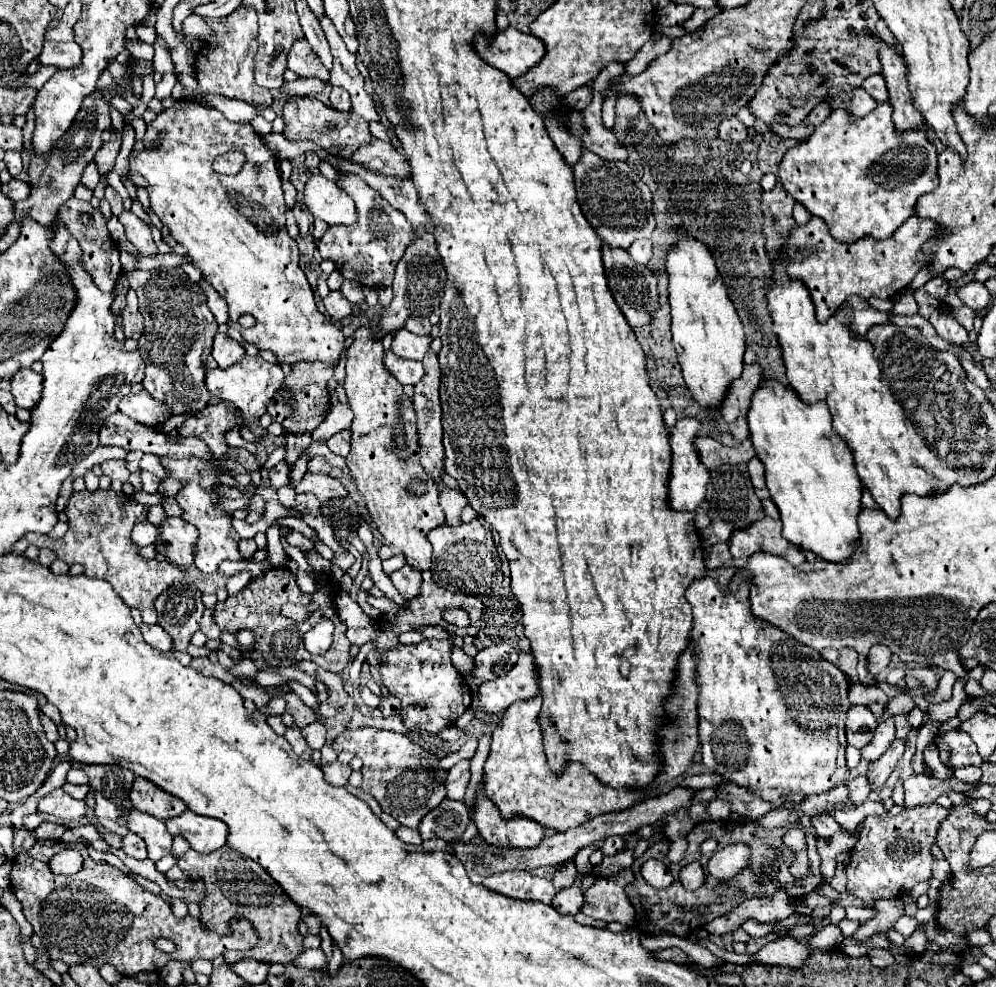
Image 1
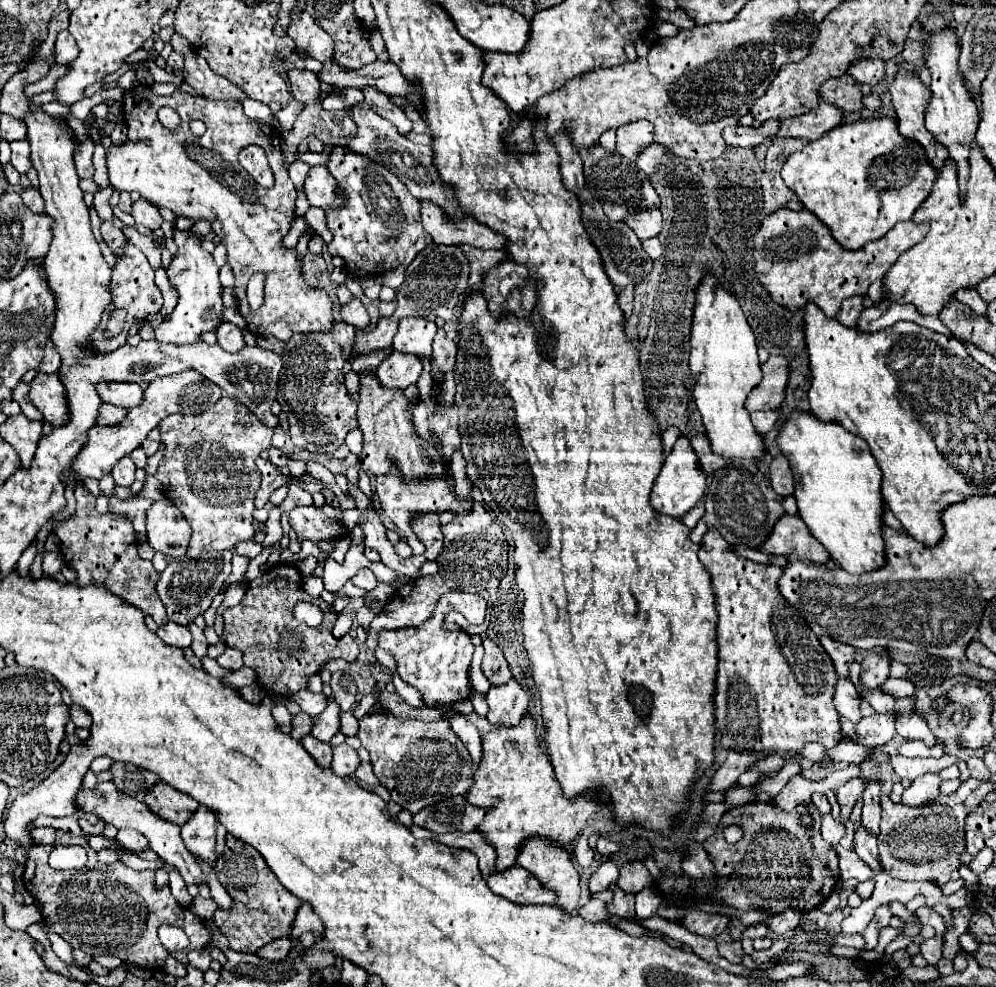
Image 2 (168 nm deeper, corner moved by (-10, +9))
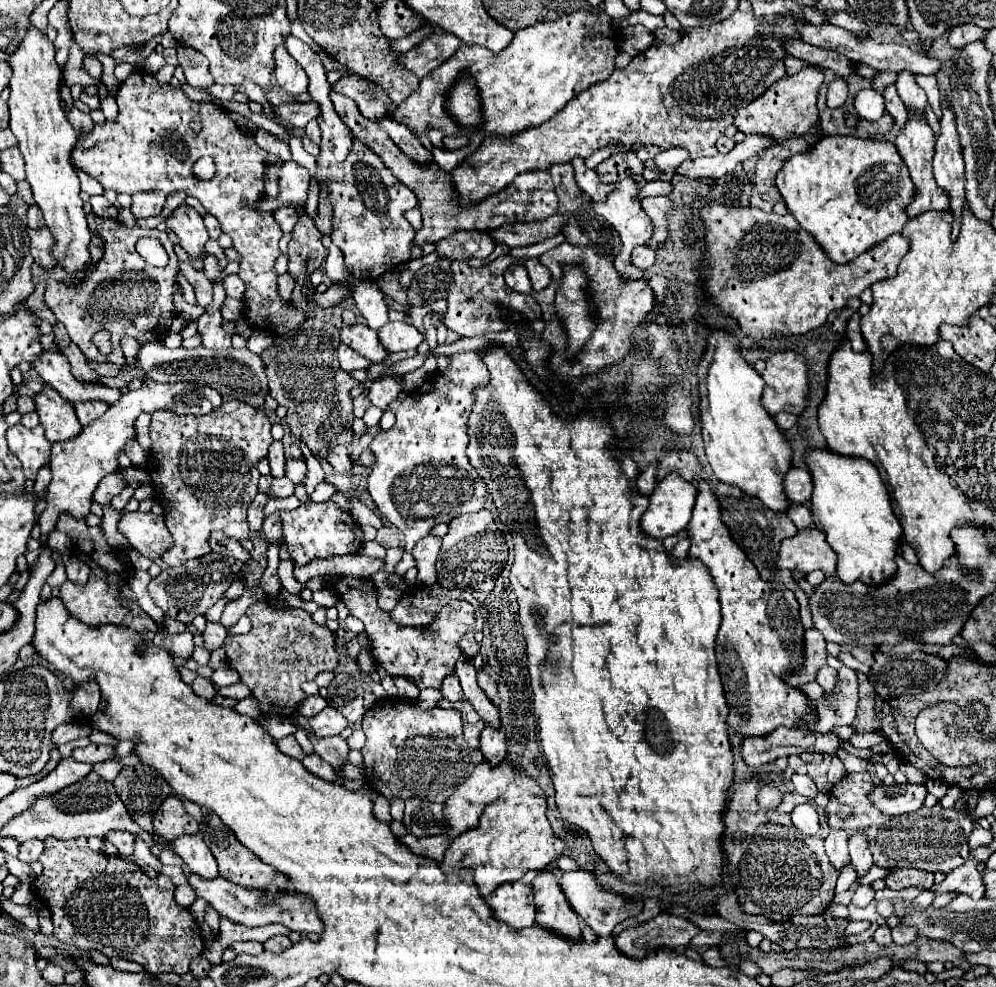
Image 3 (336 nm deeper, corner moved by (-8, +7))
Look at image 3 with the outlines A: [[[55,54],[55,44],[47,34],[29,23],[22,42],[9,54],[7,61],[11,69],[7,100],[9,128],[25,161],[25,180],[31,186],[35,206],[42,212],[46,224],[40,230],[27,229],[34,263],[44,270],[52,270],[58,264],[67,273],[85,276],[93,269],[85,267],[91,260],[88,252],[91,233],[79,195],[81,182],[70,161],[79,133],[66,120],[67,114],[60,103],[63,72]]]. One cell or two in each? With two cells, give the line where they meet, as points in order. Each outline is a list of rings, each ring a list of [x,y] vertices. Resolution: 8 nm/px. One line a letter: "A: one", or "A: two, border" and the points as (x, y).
A: two, border (45, 226), (54, 236), (54, 246), (51, 252), (57, 263)

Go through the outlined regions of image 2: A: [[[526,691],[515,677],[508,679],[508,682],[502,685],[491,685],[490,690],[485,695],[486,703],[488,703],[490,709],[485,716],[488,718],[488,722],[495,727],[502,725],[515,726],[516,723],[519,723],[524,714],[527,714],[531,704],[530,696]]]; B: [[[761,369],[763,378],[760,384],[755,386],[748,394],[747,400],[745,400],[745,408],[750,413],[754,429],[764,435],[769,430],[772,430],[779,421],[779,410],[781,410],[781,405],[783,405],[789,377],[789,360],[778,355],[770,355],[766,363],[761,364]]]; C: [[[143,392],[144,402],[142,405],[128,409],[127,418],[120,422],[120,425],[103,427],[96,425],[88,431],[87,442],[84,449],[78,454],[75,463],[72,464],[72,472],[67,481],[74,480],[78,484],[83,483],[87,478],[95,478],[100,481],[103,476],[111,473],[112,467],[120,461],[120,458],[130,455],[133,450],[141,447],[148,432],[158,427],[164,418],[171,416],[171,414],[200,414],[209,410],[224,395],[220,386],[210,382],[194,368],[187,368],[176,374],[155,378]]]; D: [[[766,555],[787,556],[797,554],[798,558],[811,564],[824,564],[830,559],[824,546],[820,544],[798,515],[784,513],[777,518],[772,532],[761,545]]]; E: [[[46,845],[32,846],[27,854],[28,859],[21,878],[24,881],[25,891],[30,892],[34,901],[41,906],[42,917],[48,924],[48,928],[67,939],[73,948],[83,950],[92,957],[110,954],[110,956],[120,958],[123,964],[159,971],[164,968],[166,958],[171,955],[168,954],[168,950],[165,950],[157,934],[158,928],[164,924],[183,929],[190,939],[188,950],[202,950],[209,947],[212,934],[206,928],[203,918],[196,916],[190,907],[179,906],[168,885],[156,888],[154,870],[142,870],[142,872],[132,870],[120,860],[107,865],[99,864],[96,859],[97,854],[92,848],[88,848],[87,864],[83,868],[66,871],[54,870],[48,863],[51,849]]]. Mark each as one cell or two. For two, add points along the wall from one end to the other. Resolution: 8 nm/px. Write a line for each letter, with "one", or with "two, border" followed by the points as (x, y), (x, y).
A: one
B: two, border (778, 410), (754, 410), (750, 413)
C: one
D: one
E: one

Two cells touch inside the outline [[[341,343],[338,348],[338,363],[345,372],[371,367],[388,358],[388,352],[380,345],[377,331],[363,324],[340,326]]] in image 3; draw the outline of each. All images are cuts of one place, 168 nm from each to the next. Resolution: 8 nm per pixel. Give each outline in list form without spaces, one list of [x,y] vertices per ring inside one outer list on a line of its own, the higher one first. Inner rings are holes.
[[[363,324],[340,326],[341,343],[355,350],[357,355],[373,364],[380,364],[388,358],[388,352],[380,345],[377,331]]]
[[[340,343],[337,355],[340,368],[345,372],[352,372],[352,370],[358,369],[367,370],[367,368],[371,367],[371,363],[363,359],[363,356],[357,355],[355,350],[347,347],[346,344]]]

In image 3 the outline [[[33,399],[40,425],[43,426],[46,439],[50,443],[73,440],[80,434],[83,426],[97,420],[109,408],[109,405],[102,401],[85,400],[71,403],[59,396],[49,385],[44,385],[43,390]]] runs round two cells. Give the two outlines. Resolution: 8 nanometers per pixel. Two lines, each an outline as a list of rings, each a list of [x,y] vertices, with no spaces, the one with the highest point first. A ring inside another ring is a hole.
[[[44,385],[43,390],[33,399],[40,425],[50,443],[67,442],[80,434],[83,427],[79,424],[72,403],[59,396],[54,388]]]
[[[74,401],[72,403],[76,416],[78,417],[79,424],[87,426],[94,420],[97,420],[99,416],[102,416],[109,408],[109,405],[102,401]]]

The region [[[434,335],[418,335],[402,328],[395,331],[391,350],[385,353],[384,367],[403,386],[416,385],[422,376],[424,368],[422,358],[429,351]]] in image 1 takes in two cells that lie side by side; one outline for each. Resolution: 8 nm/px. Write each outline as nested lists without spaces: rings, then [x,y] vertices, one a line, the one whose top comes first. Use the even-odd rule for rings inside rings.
[[[402,328],[395,331],[391,343],[391,350],[397,357],[421,362],[429,351],[434,335],[418,335]]]
[[[392,350],[385,353],[383,364],[403,386],[416,385],[424,376],[422,362],[399,358]]]

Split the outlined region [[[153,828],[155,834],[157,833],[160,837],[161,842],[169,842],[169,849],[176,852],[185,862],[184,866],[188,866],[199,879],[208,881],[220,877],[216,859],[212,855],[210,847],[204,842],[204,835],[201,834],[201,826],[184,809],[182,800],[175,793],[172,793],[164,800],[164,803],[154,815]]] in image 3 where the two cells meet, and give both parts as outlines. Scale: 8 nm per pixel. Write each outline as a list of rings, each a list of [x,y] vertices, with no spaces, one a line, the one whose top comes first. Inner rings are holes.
[[[175,793],[164,800],[164,803],[154,815],[153,828],[161,842],[169,843],[180,836],[201,832],[201,826],[184,809],[182,800]]]
[[[197,832],[194,835],[184,835],[169,843],[169,849],[176,852],[192,873],[199,879],[213,880],[220,877],[216,859],[210,847],[204,842],[204,835]]]

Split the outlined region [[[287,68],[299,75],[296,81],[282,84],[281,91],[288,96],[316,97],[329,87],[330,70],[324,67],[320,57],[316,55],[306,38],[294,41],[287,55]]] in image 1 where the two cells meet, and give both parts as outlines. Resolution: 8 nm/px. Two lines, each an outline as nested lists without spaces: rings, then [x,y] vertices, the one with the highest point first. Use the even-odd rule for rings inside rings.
[[[306,38],[294,41],[287,55],[287,68],[300,77],[314,77],[329,82],[330,70],[324,67]]]
[[[298,77],[296,81],[284,82],[281,91],[288,96],[309,95],[316,97],[319,93],[325,92],[329,87],[327,81],[314,77]]]

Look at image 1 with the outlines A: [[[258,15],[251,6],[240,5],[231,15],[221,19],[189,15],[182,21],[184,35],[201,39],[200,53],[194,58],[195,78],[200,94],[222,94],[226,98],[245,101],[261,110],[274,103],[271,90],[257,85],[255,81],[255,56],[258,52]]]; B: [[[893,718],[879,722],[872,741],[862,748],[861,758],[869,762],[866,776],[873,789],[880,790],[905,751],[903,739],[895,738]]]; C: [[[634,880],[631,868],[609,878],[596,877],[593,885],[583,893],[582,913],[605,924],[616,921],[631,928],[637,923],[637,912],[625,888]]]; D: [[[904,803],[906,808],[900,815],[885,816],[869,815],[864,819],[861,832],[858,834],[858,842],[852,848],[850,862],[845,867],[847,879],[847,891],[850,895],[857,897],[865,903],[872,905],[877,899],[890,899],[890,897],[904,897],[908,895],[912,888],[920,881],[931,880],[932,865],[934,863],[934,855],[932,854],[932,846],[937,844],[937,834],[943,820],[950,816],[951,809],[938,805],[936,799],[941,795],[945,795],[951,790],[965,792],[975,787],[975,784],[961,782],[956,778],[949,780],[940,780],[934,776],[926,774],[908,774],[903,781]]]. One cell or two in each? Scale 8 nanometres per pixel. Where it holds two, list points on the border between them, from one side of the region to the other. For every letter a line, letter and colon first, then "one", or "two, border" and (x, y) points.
A: two, border (203, 18), (210, 33), (207, 37), (201, 39)
B: two, border (895, 738), (879, 757), (869, 762)
C: one
D: two, border (935, 802), (920, 804), (906, 809)

